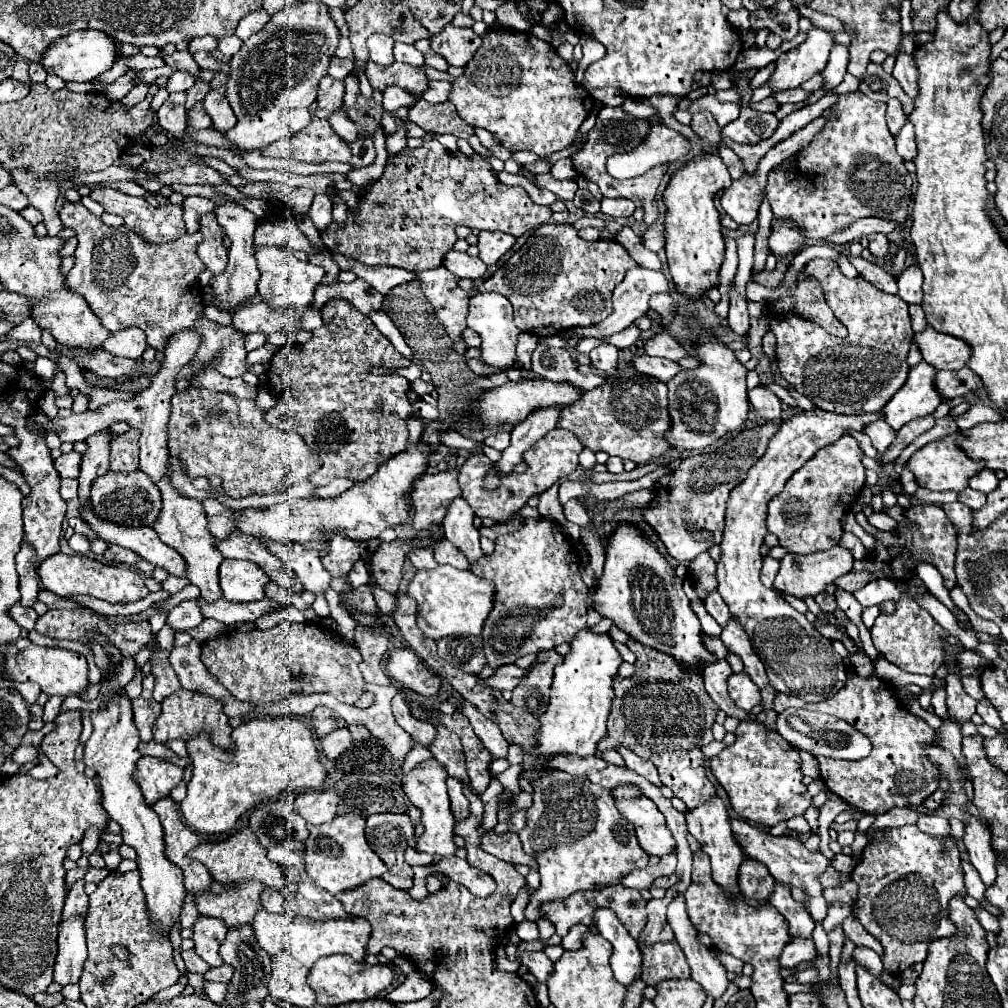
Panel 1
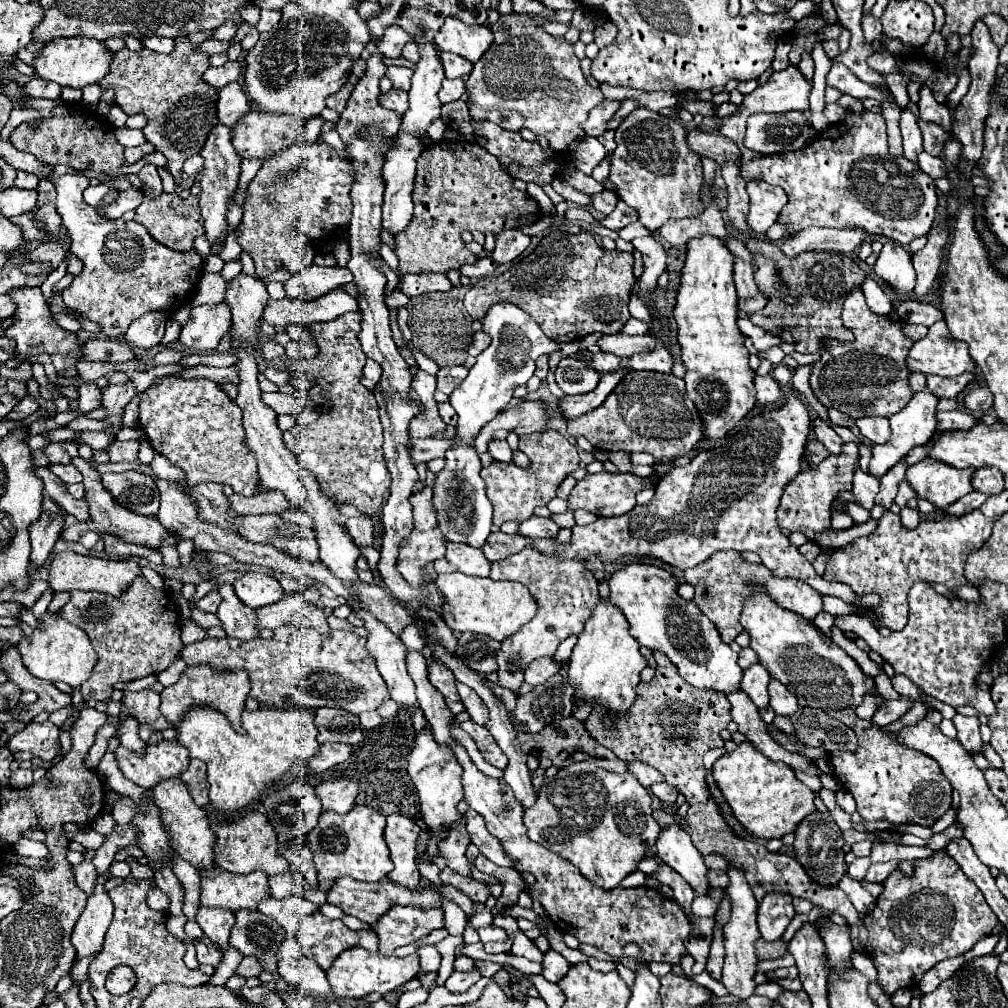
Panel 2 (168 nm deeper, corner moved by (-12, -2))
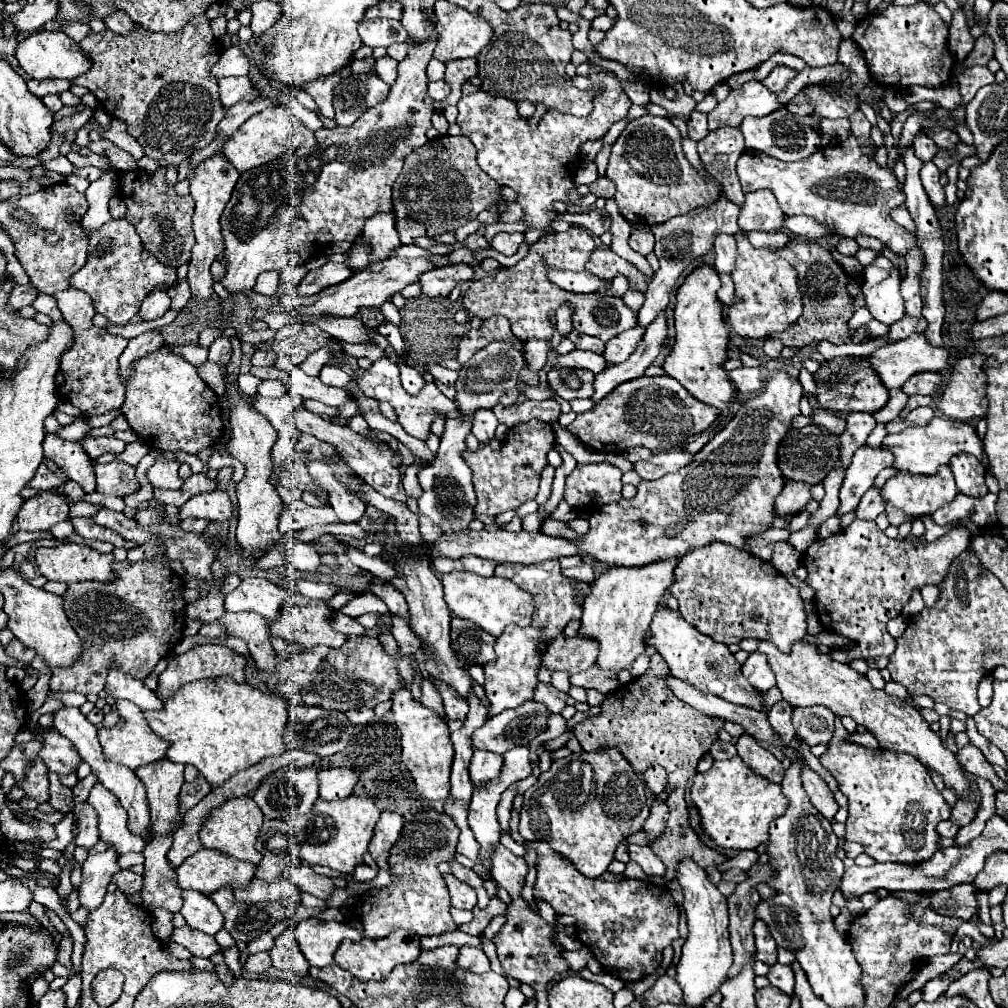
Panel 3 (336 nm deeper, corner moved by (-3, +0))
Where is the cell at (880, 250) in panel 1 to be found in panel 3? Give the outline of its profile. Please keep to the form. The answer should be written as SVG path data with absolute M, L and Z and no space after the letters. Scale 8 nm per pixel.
M878 253L874 263L864 267L862 277L862 291L872 317L884 325L892 325L894 321L902 319L904 301L900 297L900 269L888 257L884 257L884 253Z

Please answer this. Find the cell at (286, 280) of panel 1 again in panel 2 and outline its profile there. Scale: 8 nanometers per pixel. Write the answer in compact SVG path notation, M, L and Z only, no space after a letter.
M311 265L309 269L289 277L289 281L285 281L285 291L287 291L287 297L311 301L351 281L353 281L353 273L347 267Z

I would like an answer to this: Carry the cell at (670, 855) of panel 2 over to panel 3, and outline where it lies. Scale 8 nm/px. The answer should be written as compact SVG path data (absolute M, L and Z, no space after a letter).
M692 859L678 863L676 879L684 893L684 911L688 917L688 939L682 945L682 955L676 965L676 981L684 991L686 1005L702 1005L706 997L718 991L720 983L726 979L732 967L732 947L728 941L728 909L726 899L718 887L710 881L708 873L698 867Z

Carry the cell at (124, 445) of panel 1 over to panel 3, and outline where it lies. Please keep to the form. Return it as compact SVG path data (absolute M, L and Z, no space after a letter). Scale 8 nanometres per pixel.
M96 437L96 439L84 439L82 447L94 459L94 457L104 455L104 453L120 455L120 451L126 447L126 443L116 439L116 437Z

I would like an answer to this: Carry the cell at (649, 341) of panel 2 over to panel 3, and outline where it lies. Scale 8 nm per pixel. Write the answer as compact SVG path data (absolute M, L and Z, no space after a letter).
M572 331L568 335L568 339L576 345L576 349L586 349L586 351L594 351L594 353L604 353L604 341L590 337L590 335L580 335L576 331Z

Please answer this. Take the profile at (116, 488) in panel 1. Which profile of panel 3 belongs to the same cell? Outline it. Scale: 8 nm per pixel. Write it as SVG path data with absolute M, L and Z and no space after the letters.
M112 461L104 465L94 465L96 473L96 483L98 491L106 495L116 495L116 497L126 497L138 491L138 479L134 475L134 467L128 463Z

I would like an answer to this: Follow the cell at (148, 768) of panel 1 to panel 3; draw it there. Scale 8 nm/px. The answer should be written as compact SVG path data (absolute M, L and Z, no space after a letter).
M122 701L116 705L118 707L118 713L120 717L126 719L124 727L110 727L110 729L100 729L98 731L98 737L100 737L100 745L104 749L104 757L112 763L120 763L128 769L138 769L138 767L144 767L144 765L150 765L154 761L160 761L166 757L166 751L168 751L168 741L166 739L160 739L158 735L154 735L154 731L148 727L148 721L144 719L144 713L140 711L138 705L134 705L132 701Z

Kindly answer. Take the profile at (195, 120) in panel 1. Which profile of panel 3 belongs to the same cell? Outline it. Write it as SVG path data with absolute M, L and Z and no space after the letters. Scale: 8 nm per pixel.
M228 77L228 79L218 79L220 87L220 103L224 109L240 103L240 101L252 101L256 99L256 91L248 77Z

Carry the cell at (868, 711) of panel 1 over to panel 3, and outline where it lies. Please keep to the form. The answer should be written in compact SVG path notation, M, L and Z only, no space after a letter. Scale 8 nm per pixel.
M836 717L834 737L828 743L828 751L820 757L820 763L834 775L838 789L848 797L848 821L846 821L846 841L856 841L864 847L864 853L874 857L878 863L916 863L932 857L938 849L936 823L950 817L950 807L946 805L942 793L936 789L928 769L912 755L900 755L886 749L868 749L864 745L848 741L850 733L844 729L840 717Z

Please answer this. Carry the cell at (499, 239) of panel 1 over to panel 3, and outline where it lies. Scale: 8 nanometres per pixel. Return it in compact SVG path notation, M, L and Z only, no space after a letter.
M498 233L492 239L490 247L502 255L514 255L522 241L524 241L524 233Z

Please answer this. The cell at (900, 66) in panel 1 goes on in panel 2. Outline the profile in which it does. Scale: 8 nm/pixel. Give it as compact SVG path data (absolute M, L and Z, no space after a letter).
M921 87L919 91L919 117L927 123L937 123L941 125L945 131L951 129L951 111L945 105L939 105L931 93L929 87Z

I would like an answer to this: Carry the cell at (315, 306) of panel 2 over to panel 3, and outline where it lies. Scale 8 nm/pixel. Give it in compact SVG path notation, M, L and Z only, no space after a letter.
M388 257L384 261L374 261L368 269L364 269L362 273L352 275L348 281L334 285L332 289L324 289L316 295L310 297L300 297L297 286L287 284L286 288L282 286L283 294L279 297L278 307L286 313L292 313L298 317L322 317L322 315L340 315L340 317L354 317L360 313L362 307L380 307L390 295L398 293L400 289L404 289L408 283L418 281L418 277L430 269L434 269L436 265L426 259L426 257L418 257L418 259L406 259L406 257Z

